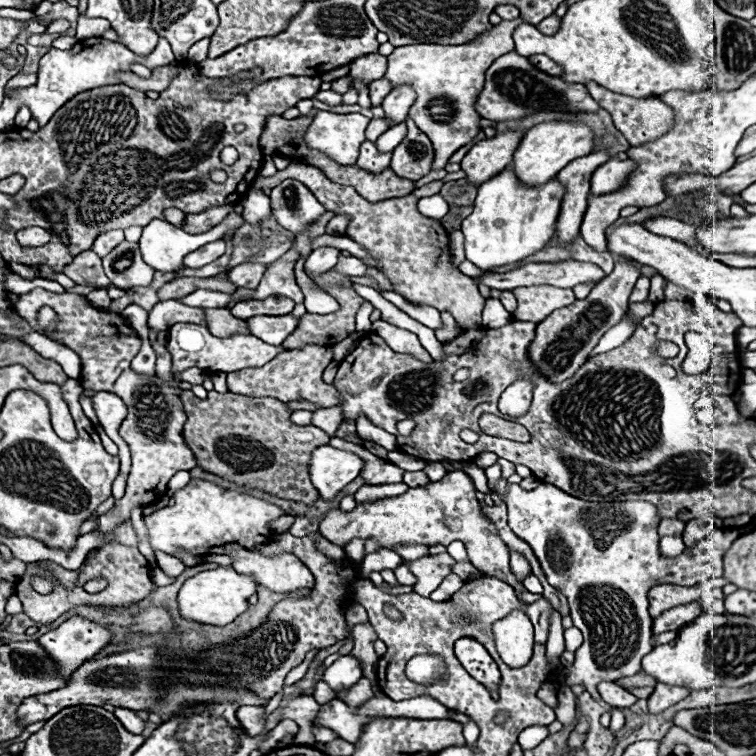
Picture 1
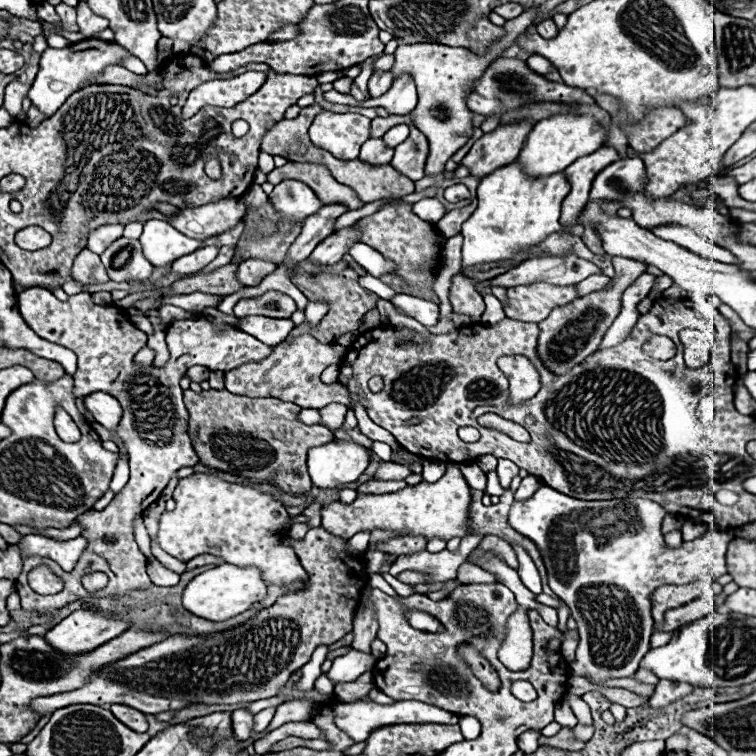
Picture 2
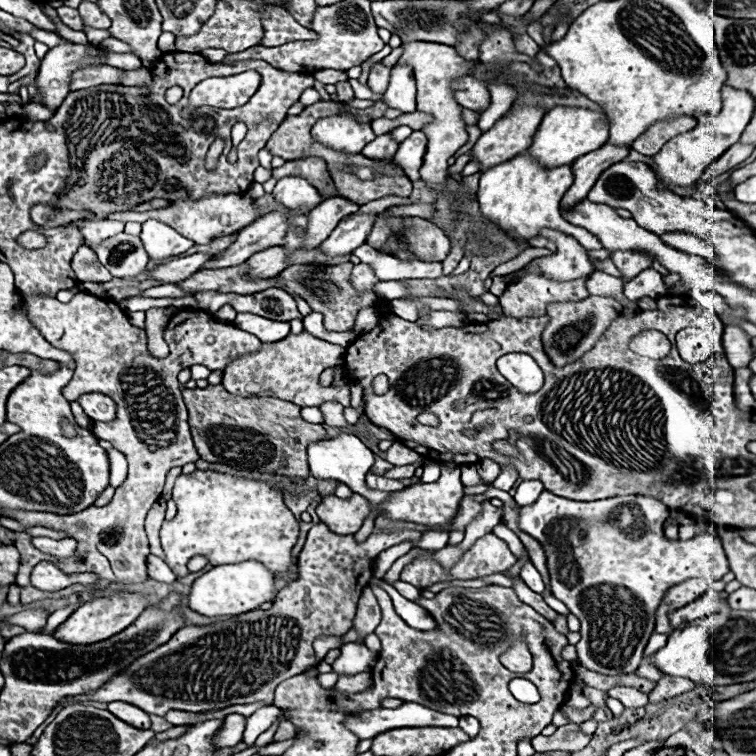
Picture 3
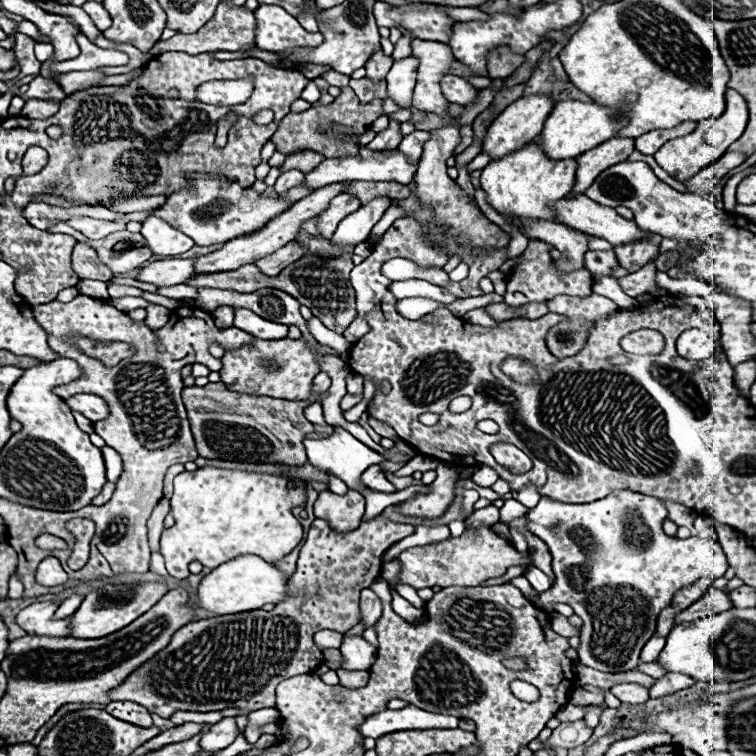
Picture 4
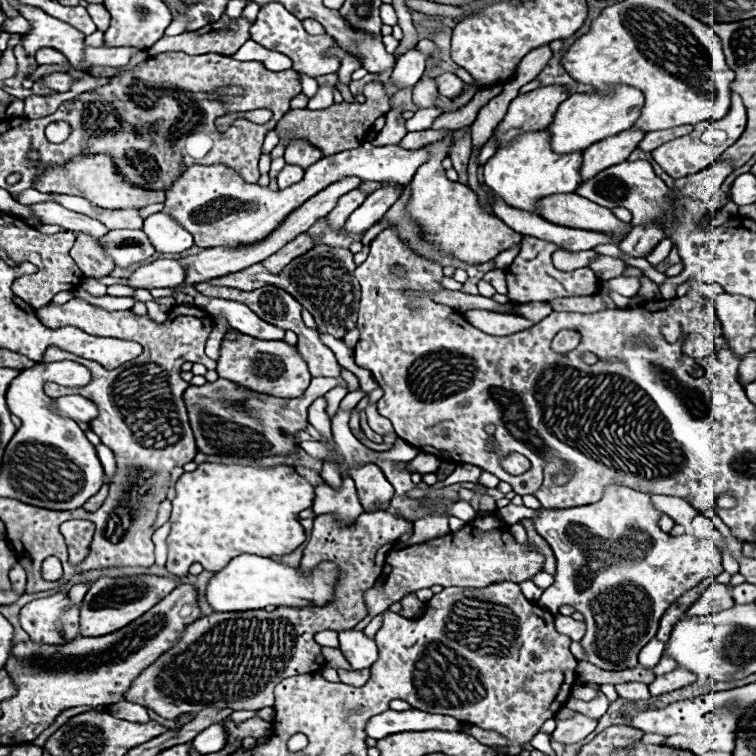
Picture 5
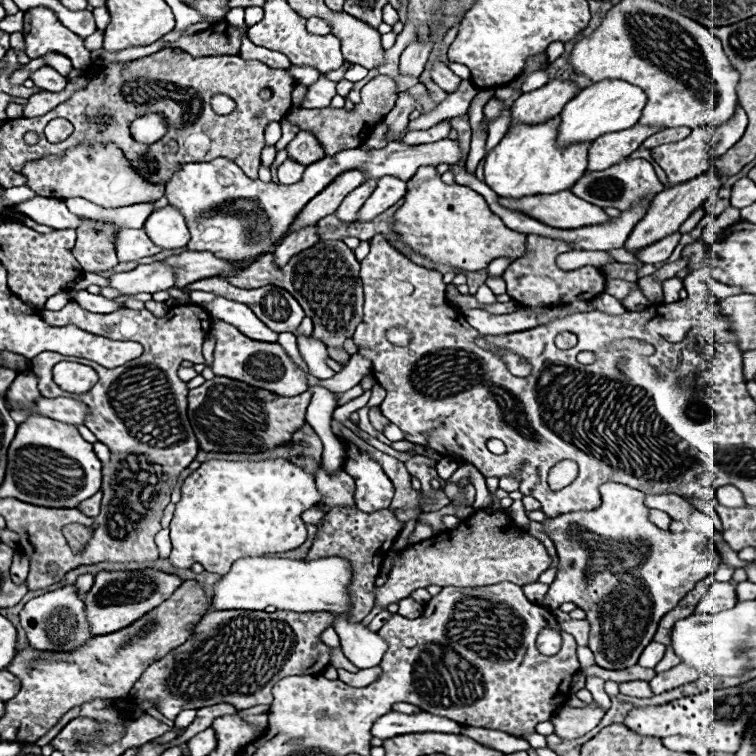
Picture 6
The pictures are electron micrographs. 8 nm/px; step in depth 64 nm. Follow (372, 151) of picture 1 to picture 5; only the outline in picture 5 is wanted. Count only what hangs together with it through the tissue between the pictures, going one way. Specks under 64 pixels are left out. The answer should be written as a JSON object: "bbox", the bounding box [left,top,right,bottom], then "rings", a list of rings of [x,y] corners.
{"bbox":[372,110,406,146],"rings":[[[390,110],[386,114],[386,126],[378,132],[378,136],[372,140],[374,146],[394,146],[400,142],[400,138],[406,134],[406,128],[404,128],[404,120],[400,118],[404,110]]]}

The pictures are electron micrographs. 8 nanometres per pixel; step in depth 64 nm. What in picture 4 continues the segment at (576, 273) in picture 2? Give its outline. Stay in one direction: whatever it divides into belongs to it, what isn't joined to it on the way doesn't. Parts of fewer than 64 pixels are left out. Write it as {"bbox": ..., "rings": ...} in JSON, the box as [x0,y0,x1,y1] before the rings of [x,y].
{"bbox":[520,222,588,274],"rings":[[[526,222],[520,230],[522,234],[530,234],[530,238],[540,238],[560,250],[562,256],[552,262],[552,266],[562,274],[586,268],[584,254],[588,252],[588,240],[582,232],[552,222]]]}

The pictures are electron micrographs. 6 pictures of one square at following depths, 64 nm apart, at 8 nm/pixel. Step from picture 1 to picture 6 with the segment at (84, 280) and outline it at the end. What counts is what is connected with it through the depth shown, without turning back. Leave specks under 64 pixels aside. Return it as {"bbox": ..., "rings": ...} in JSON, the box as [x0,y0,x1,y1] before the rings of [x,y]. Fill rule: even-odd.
{"bbox":[72,222,118,272],"rings":[[[84,222],[76,232],[76,246],[72,248],[74,258],[80,262],[84,272],[104,272],[118,264],[114,252],[114,234],[116,226],[108,226],[102,222]],[[100,226],[100,230],[96,230]]]}

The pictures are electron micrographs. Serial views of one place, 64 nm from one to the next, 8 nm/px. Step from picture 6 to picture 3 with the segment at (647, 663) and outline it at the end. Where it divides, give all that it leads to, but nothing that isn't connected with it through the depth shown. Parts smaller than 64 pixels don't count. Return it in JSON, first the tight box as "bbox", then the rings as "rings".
{"bbox":[646,634,668,654],"rings":[[[652,634],[650,642],[646,646],[646,654],[652,654],[652,652],[660,650],[662,646],[666,646],[666,640],[668,640],[668,634]]]}

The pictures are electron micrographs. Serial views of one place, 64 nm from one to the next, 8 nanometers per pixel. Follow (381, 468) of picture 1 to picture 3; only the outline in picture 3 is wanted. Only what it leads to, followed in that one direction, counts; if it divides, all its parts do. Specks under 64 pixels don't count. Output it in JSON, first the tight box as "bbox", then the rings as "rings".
{"bbox":[384,462,424,480],"rings":[[[424,462],[420,464],[410,464],[410,466],[394,466],[390,470],[384,472],[384,478],[392,478],[392,480],[404,480],[404,478],[412,478],[414,476],[414,470],[418,466],[424,466]]]}

